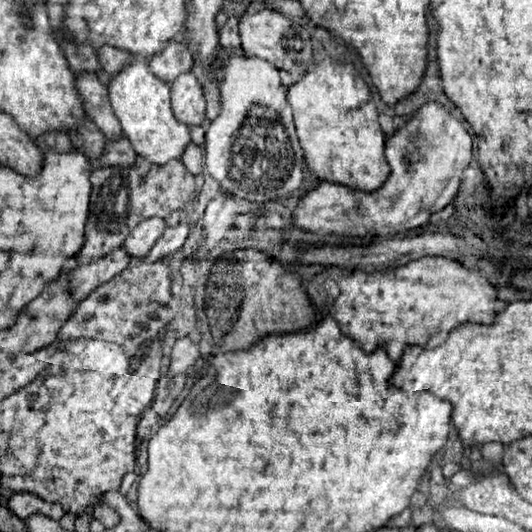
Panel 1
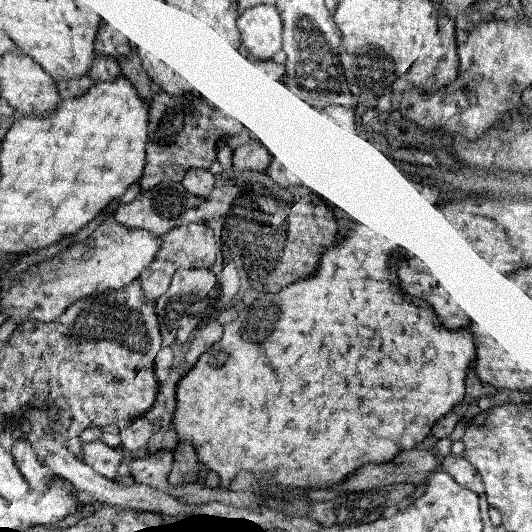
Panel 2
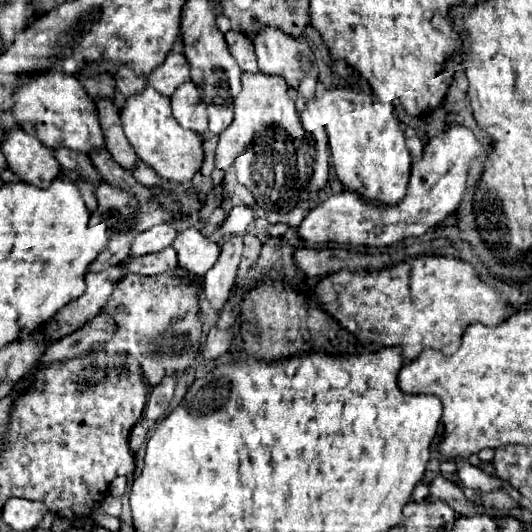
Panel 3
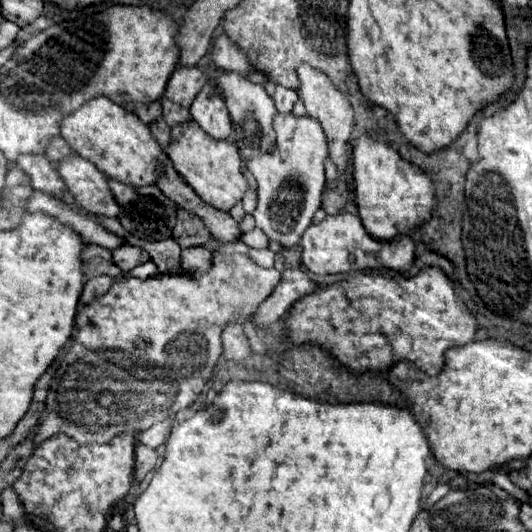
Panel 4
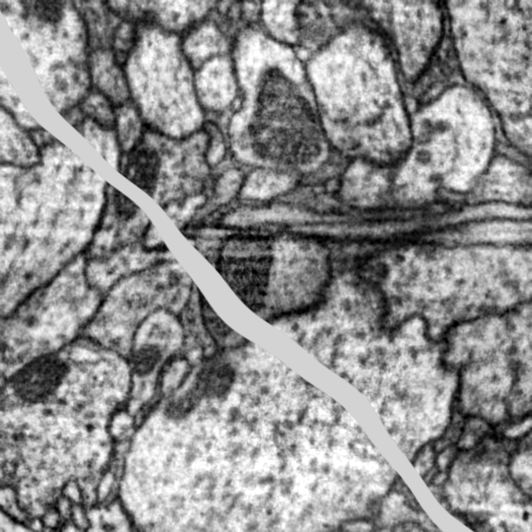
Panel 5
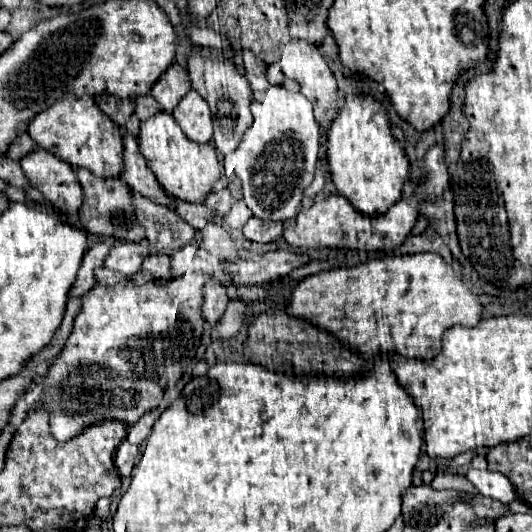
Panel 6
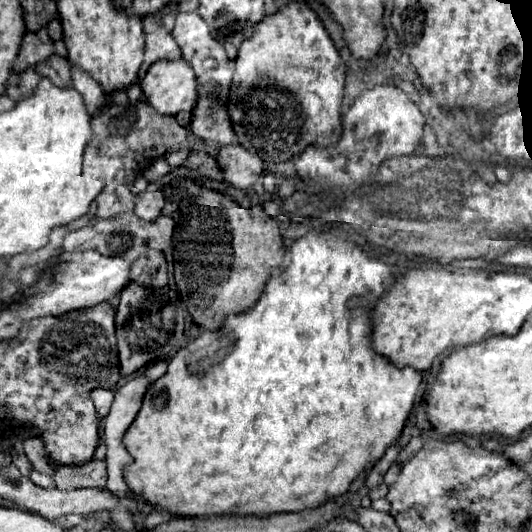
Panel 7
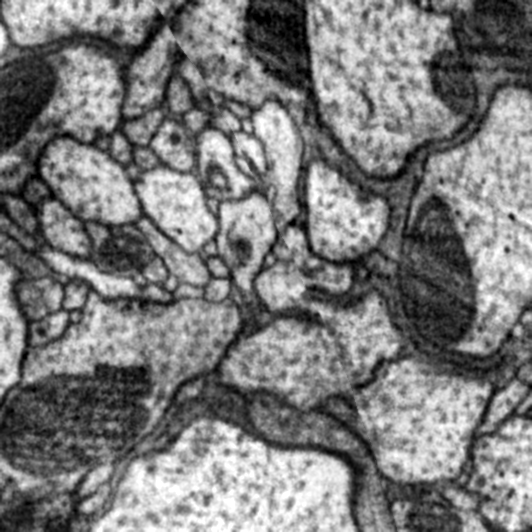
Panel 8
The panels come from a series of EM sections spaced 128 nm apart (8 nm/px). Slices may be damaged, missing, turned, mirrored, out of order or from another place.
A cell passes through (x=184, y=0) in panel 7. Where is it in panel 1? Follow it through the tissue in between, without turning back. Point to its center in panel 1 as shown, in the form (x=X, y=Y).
(x=230, y=35)

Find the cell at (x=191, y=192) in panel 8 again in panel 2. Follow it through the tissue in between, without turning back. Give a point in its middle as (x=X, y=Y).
(x=201, y=3)

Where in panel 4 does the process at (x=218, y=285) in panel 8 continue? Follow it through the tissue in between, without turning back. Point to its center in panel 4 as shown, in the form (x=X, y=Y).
(x=257, y=239)

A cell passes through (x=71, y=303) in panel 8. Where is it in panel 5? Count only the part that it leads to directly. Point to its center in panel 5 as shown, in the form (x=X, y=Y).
(x=177, y=217)

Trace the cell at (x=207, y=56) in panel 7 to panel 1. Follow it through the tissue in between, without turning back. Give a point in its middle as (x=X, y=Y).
(x=253, y=148)

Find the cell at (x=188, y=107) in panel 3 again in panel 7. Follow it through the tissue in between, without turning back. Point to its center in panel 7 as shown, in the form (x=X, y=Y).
(x=171, y=86)

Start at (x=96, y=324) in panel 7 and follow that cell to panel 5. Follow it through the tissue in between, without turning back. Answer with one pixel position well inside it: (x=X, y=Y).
(x=50, y=422)

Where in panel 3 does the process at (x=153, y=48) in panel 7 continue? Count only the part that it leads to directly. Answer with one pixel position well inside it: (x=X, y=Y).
(x=175, y=70)

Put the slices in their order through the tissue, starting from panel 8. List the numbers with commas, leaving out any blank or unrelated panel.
8, 4, 6, 3, 1, 5, 2, 7

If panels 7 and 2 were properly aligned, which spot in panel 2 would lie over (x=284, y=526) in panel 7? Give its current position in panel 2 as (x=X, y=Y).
(x=346, y=478)

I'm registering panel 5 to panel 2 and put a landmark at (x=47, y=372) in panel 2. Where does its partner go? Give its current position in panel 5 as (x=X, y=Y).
(x=14, y=419)

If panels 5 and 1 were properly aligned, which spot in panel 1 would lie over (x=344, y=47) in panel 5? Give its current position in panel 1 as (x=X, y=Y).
(x=318, y=57)

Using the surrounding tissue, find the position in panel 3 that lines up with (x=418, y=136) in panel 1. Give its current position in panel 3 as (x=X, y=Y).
(x=440, y=134)

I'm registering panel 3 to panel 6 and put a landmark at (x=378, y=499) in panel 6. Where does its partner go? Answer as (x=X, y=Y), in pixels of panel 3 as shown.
(x=384, y=506)

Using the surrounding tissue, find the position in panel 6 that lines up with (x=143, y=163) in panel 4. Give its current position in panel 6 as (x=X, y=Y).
(x=124, y=170)

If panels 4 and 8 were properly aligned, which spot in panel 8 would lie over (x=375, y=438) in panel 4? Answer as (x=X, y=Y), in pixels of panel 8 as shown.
(x=328, y=472)

